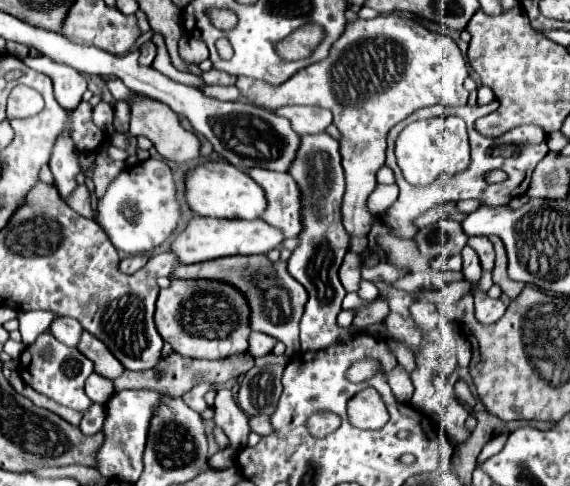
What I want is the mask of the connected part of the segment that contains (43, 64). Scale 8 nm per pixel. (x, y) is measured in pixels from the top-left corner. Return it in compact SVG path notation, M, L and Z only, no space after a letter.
M26 56L22 60L24 60L26 66L34 68L38 72L44 72L52 78L56 100L64 110L76 110L78 108L78 104L82 100L82 94L86 92L84 74L80 74L72 66L54 62L52 58L46 58L46 56L38 56L38 58Z

